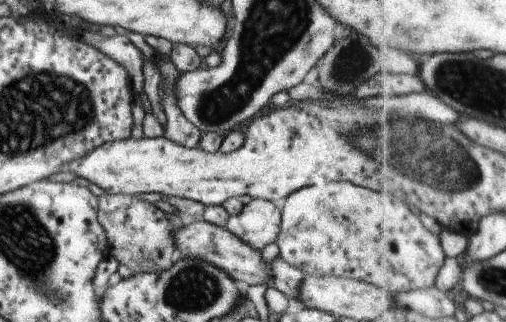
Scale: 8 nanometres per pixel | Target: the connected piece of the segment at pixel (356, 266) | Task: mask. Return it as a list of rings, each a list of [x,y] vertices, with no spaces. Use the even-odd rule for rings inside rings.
[[[349,182],[311,185],[288,194],[279,209],[277,256],[304,275],[349,277],[382,291],[390,288],[396,295],[435,287],[447,262],[441,234],[427,230],[418,213],[389,192],[371,192]]]

